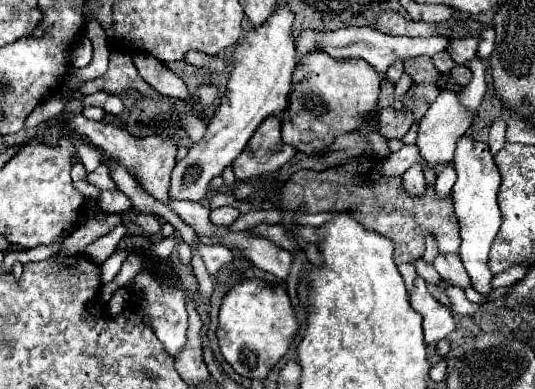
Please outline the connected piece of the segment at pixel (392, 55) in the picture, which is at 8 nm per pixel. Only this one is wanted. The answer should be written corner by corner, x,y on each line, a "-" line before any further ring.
344,27
338,31
330,31
330,33
314,33
314,31
304,31
298,39
296,39
296,51
298,51
298,59
314,49
322,49
328,55
332,55
334,59
364,59
368,61
378,73
386,73
386,69
390,69
390,65
394,65
396,61
406,63
412,61
416,57
434,57
436,53
444,51
448,45
448,37
444,35
432,35
432,37
402,37
402,35
386,35
374,27

